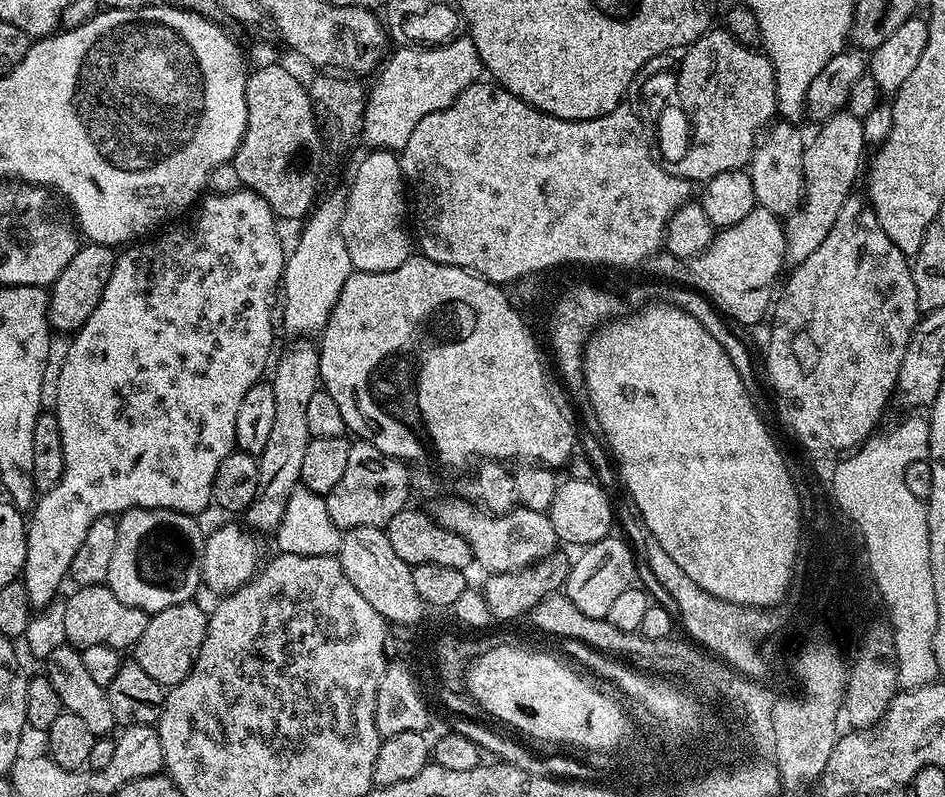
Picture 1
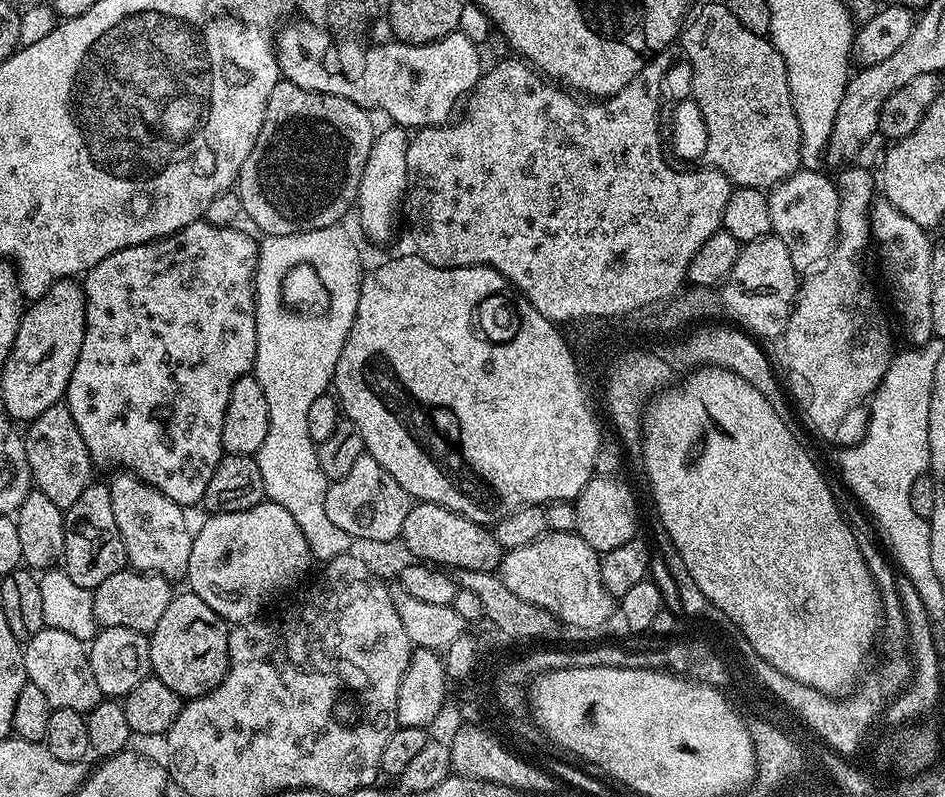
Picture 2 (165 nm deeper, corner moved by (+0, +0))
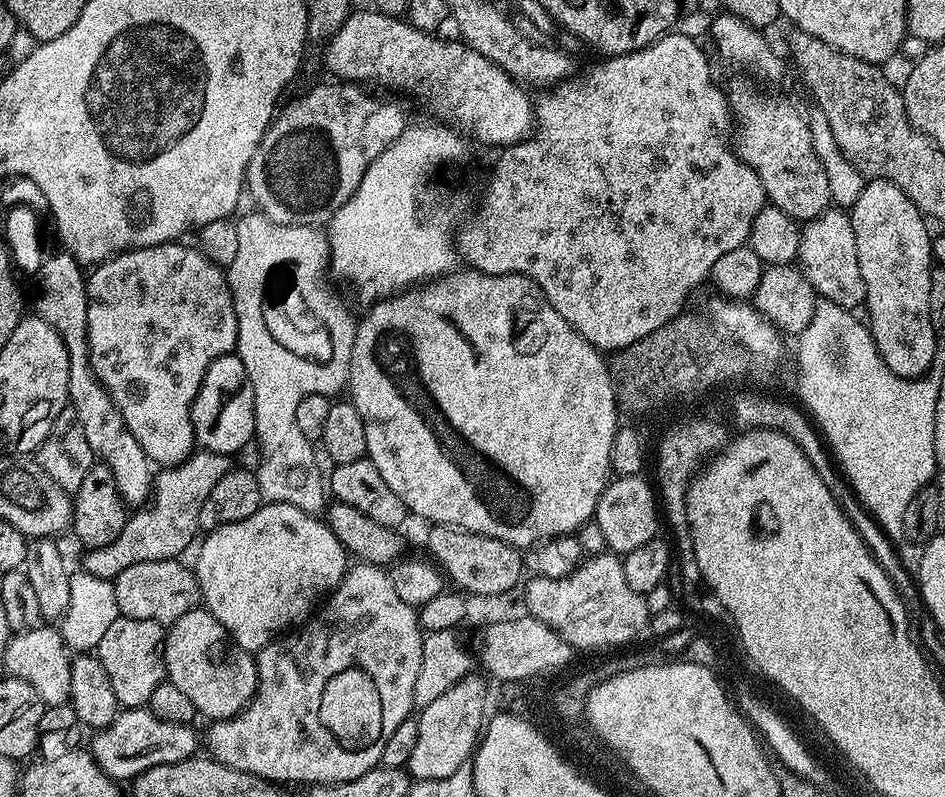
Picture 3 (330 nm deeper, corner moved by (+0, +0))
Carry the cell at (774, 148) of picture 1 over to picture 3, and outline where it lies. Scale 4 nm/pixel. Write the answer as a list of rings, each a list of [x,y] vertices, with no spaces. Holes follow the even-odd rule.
[[[832,206],[818,218],[807,221],[800,230],[796,260],[800,271],[810,282],[810,286],[815,290],[817,297],[829,299],[830,302],[849,310],[856,310],[856,307],[860,308],[865,303],[866,286],[863,285],[862,273],[859,270],[854,226],[851,224],[851,218],[847,211]]]

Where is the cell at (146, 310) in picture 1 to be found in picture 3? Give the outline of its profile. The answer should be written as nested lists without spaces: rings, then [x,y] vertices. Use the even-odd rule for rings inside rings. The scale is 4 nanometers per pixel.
[[[184,242],[155,244],[149,248],[132,248],[128,252],[118,253],[111,260],[104,261],[103,264],[95,265],[86,276],[90,366],[94,370],[98,382],[102,382],[102,386],[110,394],[114,406],[118,406],[118,410],[122,410],[122,418],[126,418],[126,426],[130,426],[130,434],[134,434],[134,438],[138,438],[142,450],[156,466],[181,464],[183,460],[187,460],[192,455],[197,447],[192,425],[192,403],[202,386],[202,378],[206,378],[206,370],[210,370],[210,362],[223,356],[233,355],[237,351],[238,318],[235,316],[234,298],[225,269],[214,263],[213,260],[206,259],[203,252],[195,247],[192,248],[187,248]]]

